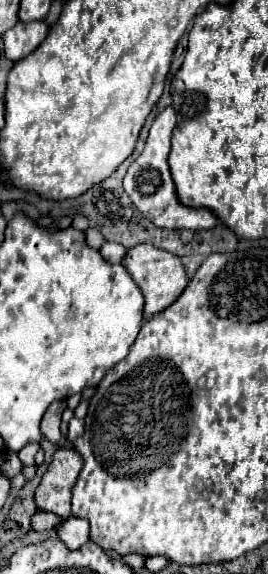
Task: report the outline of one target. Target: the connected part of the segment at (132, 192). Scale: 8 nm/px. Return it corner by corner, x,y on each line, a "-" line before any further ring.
169,106
167,110
163,110
155,118
155,122
149,130
149,138
145,142
145,150
129,166
129,170
125,174
125,180
123,180
125,192
129,194
133,204
139,208
139,212
159,228
165,228
165,230
175,230
175,228
179,228
179,230
183,230
183,228
187,228
187,230
207,230
207,228
213,228
219,222
213,212
209,212
207,208
187,208
177,200
175,184
173,184
173,178
171,178
171,172
169,172
169,166
167,166
173,128
175,128
175,112

